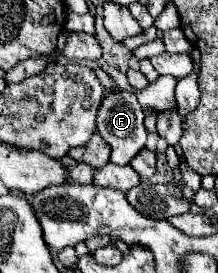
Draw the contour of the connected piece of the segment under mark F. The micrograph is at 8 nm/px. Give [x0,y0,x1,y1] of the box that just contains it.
[97,91,147,165]

